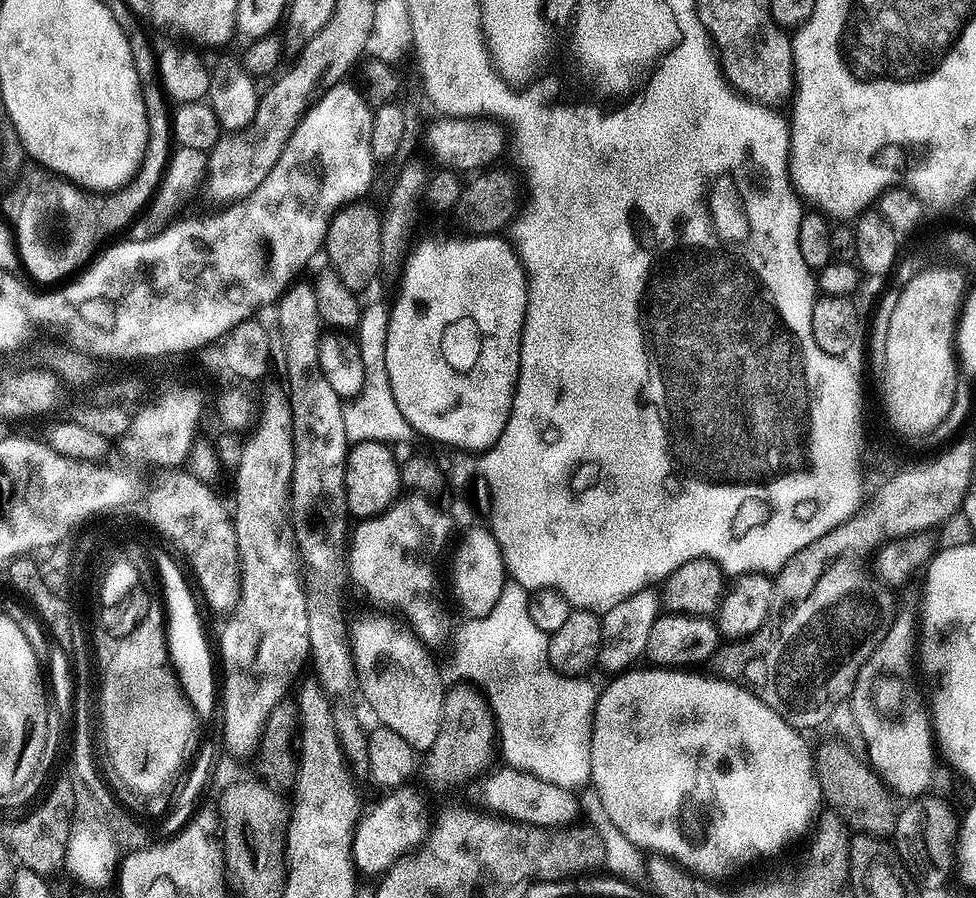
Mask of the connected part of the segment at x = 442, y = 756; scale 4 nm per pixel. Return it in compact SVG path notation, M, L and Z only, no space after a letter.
M456 683L460 684L453 688L451 685L445 691L440 733L422 760L422 776L424 772L425 782L436 792L448 792L451 788L462 787L475 776L483 777L493 767L492 759L498 756L496 718L487 696L471 683Z

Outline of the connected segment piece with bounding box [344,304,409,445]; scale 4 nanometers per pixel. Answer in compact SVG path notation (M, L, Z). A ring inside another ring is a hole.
M372 304L369 308L367 305L360 313L358 343L364 367L364 385L360 395L351 397L350 402L344 404L346 438L349 445L361 444L367 440L393 442L392 440L398 439L403 432L409 431L408 423L400 416L398 406L394 402L394 394L390 390L390 378L386 370L386 338L381 328L385 312L385 306L383 308L380 304Z

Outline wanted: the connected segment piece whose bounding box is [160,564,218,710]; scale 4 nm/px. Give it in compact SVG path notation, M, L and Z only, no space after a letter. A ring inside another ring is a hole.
M164 564L164 574L163 574L162 579L160 579L160 580L168 580L168 595L166 595L164 597L164 601L166 601L167 604L171 605L172 619L171 619L170 623L168 623L168 625L167 625L169 630L167 631L167 634L166 634L167 636L169 636L172 639L172 646L171 646L171 648L168 649L168 658L169 658L169 661L171 661L171 663L172 663L173 669L176 673L176 678L180 682L180 689L182 689L182 691L184 691L184 696L186 697L186 699L190 703L192 703L193 708L198 706L198 707L200 707L200 709L206 710L208 708L211 708L213 705L217 705L217 702L218 702L218 672L217 672L217 669L216 669L216 672L214 669L212 669L212 660L213 660L213 664L214 664L214 652L213 652L213 649L212 649L212 652L210 649L208 649L208 636L206 633L204 633L204 624L202 621L200 621L199 610L196 609L197 597L194 595L194 592L193 592L194 597L192 597L192 592L190 589L188 589L187 582L184 581L184 572L185 572L185 569L183 567L181 567L180 564L177 564L174 568L170 567L170 566L166 566Z

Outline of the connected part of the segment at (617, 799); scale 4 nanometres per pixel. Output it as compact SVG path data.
M644 666L641 672L625 670L613 675L605 688L599 689L596 698L596 709L592 715L592 741L590 742L590 766L592 767L591 787L595 788L598 798L602 798L602 806L606 806L606 814L614 818L614 826L630 838L645 853L666 856L676 861L682 868L688 869L693 876L724 882L727 876L740 872L751 866L755 860L763 856L776 856L787 844L809 835L810 829L817 823L822 809L822 793L816 777L814 752L803 740L797 729L791 728L784 719L766 702L749 692L742 684L735 683L715 675L699 676L696 670L673 670Z

